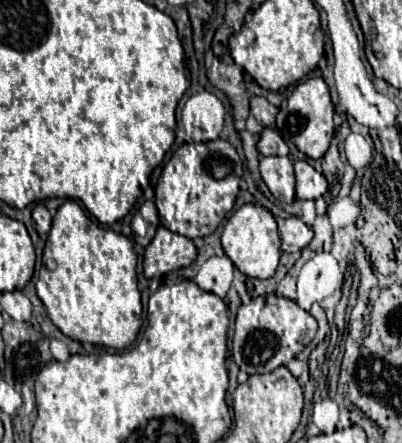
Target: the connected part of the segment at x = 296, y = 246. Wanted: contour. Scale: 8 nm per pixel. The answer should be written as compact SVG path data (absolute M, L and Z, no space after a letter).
M288 216L280 222L280 240L284 252L300 252L312 240L312 228L308 228L300 218Z

